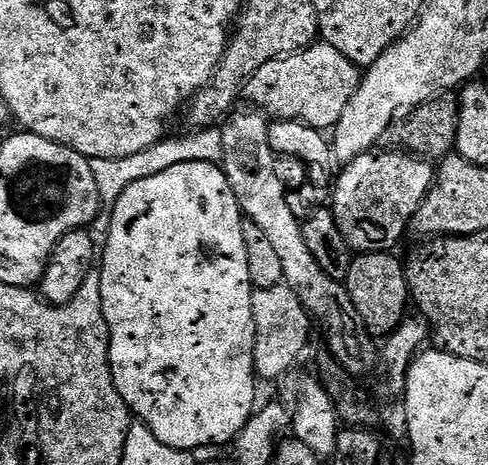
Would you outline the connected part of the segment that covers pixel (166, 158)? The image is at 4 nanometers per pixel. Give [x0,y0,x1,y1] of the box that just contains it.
[88,126,223,237]

